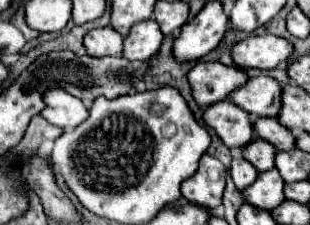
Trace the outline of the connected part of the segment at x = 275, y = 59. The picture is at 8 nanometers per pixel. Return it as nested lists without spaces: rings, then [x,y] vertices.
[[[263,34],[263,36],[249,36],[237,42],[231,50],[233,62],[239,68],[259,68],[271,70],[281,62],[287,62],[293,54],[293,44],[281,36]]]

